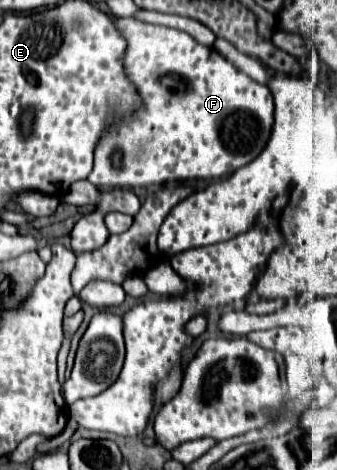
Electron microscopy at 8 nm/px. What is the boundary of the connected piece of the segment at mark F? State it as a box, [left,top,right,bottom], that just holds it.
[89,19,275,189]

